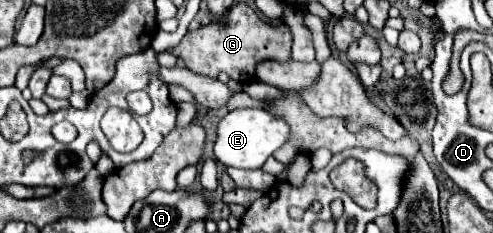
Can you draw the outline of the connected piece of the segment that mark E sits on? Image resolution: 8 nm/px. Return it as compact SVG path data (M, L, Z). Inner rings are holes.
M233 109L221 121L217 129L215 157L223 165L239 169L259 169L277 149L291 139L289 125L265 109Z

